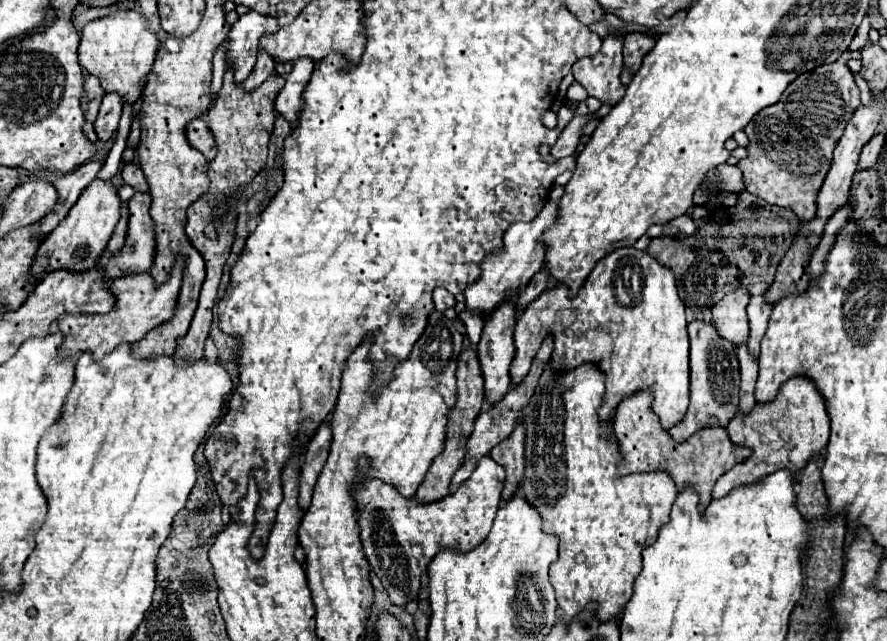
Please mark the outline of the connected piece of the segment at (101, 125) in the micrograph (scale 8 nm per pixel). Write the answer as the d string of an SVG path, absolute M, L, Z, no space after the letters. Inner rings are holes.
M106 95L98 113L98 119L94 121L94 131L98 135L98 139L102 141L110 141L114 139L114 133L118 129L118 121L122 115L122 101L118 95Z

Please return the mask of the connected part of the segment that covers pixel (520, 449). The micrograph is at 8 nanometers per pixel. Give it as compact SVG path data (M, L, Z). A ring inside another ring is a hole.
M516 425L512 435L496 445L490 453L490 457L506 469L506 483L502 491L502 501L508 501L512 493L516 493L516 485L520 485L522 475L524 475L524 439L526 439L526 429L524 425Z

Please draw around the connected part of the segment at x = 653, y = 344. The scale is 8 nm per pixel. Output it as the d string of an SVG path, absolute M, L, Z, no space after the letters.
M622 247L620 251L610 253L606 259L598 261L598 265L592 269L578 295L572 299L566 297L566 287L558 285L554 289L544 291L536 301L532 301L516 321L516 331L514 331L516 357L510 365L512 385L524 379L526 369L530 369L532 357L540 349L544 337L548 335L554 337L552 367L556 371L576 369L582 363L592 363L600 371L604 371L606 395L598 409L602 423L612 421L620 401L638 391L650 391L654 395L654 405L650 405L650 409L660 417L664 429L672 429L676 423L680 423L680 417L684 417L690 401L690 342L686 333L684 303L678 297L676 279L672 271L660 265L656 259L648 257L646 251L638 251L634 247Z

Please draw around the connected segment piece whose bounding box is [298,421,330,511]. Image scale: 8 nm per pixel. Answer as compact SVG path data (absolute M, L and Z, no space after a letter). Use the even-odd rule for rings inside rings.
M326 421L316 431L316 435L310 439L306 453L304 453L304 459L302 459L300 479L298 479L298 507L302 511L306 511L310 505L314 483L326 463L328 453L330 453L330 425Z

